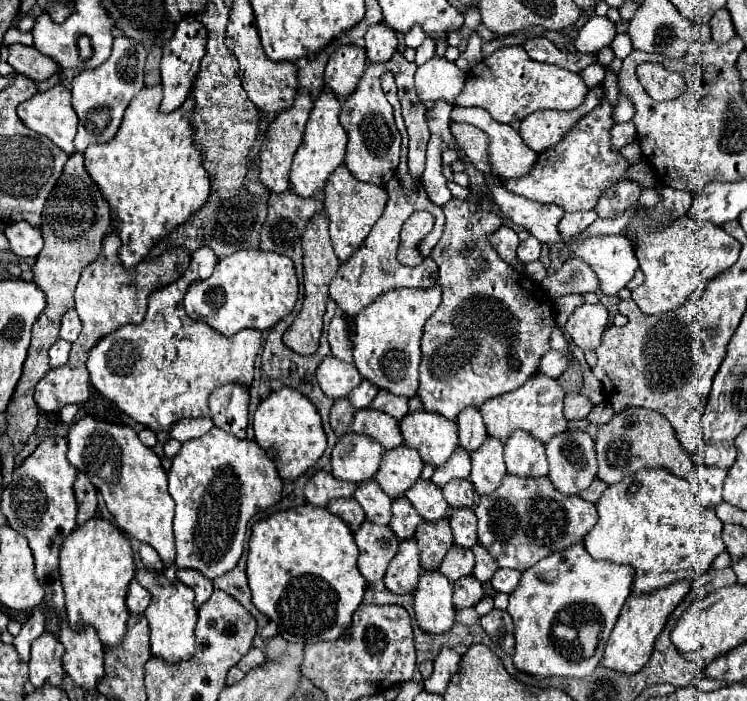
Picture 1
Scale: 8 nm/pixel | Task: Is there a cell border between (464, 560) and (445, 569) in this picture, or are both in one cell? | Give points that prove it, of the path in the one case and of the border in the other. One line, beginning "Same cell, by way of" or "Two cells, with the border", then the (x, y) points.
Same cell, by way of (460, 561)

